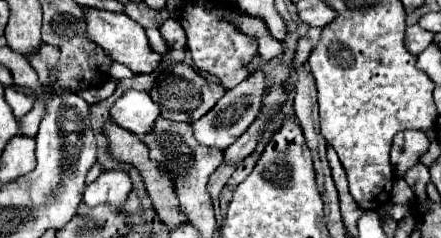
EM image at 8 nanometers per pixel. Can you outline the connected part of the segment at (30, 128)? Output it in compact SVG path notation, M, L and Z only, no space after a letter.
M35 99L33 109L21 119L21 133L27 133L29 137L33 137L37 133L37 129L39 129L39 121L41 121L43 113L45 113L43 103L39 99Z

